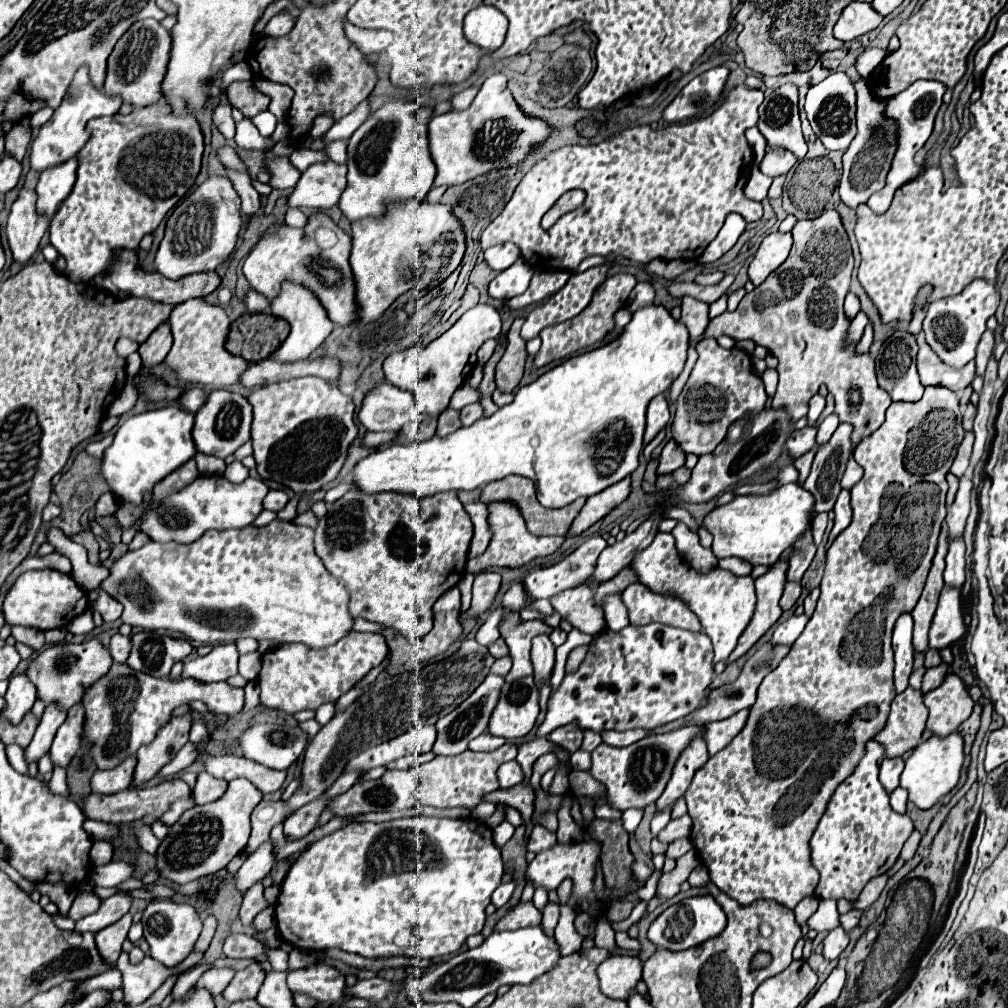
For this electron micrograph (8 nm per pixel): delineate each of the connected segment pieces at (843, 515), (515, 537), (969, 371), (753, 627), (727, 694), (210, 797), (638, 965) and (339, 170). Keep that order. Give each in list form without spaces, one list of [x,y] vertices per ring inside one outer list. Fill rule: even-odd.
[[[843,489],[840,492],[833,511],[835,514],[834,526],[829,534],[828,542],[825,547],[826,551],[837,535],[851,523],[852,509],[850,506],[850,491]]]
[[[495,502],[489,504],[489,524],[493,530],[493,540],[489,544],[489,548],[485,550],[484,554],[467,560],[465,567],[466,572],[477,574],[488,567],[505,566],[505,568],[517,568],[527,564],[533,558],[539,556],[549,556],[553,554],[561,544],[563,544],[563,536],[535,536],[525,528],[525,522],[519,514],[519,510],[507,502]]]
[[[923,332],[917,336],[919,354],[917,354],[917,370],[923,386],[945,386],[953,392],[965,390],[975,378],[975,362],[969,362],[965,368],[951,368],[939,360],[939,356],[925,344]]]
[[[779,560],[763,576],[759,576],[755,580],[757,598],[759,598],[755,614],[751,618],[751,624],[745,628],[743,636],[739,638],[737,648],[727,658],[727,662],[735,662],[737,658],[741,658],[779,620],[779,616],[781,616],[779,598],[783,594],[783,586],[787,582],[785,572],[787,572],[787,562]]]
[[[771,642],[763,644],[763,646],[745,662],[745,666],[743,666],[743,670],[741,670],[741,674],[739,674],[739,678],[737,678],[735,682],[725,684],[725,686],[721,686],[721,688],[717,688],[717,690],[711,690],[707,702],[705,702],[699,710],[695,710],[689,718],[671,722],[671,724],[661,726],[661,728],[657,728],[657,730],[661,730],[661,732],[671,732],[671,730],[677,730],[677,728],[685,726],[687,722],[691,722],[691,724],[705,724],[705,722],[713,722],[713,720],[723,720],[723,718],[729,718],[729,716],[733,716],[735,712],[739,712],[739,710],[743,710],[743,708],[751,708],[751,704],[755,702],[759,684],[763,682],[763,678],[765,678],[773,668],[779,666],[779,662],[787,656],[787,650],[791,650],[791,646],[773,646]]]
[[[201,772],[201,774],[197,776],[197,786],[195,786],[195,790],[193,790],[193,794],[195,794],[195,804],[209,804],[209,802],[213,802],[215,798],[219,800],[219,798],[225,794],[225,790],[227,790],[227,782],[217,780],[217,778],[213,778],[211,774],[207,774],[207,772]]]
[[[615,954],[607,958],[599,968],[600,989],[605,996],[615,1000],[629,1000],[629,996],[635,992],[637,982],[641,980],[643,960],[639,956],[623,956]]]
[[[331,160],[311,164],[303,172],[293,194],[289,196],[289,206],[329,210],[339,202],[339,196],[347,186],[345,174],[347,174],[345,164],[335,164]]]

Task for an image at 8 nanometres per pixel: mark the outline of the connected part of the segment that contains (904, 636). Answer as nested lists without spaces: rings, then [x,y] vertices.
[[[903,614],[893,630],[893,652],[895,652],[895,690],[897,694],[909,686],[909,676],[913,672],[913,618]]]

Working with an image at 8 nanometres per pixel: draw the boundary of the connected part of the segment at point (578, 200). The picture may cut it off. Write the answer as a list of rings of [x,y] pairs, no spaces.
[[[569,190],[569,192],[565,192],[565,194],[551,206],[551,210],[543,216],[543,222],[541,222],[543,230],[549,230],[565,212],[571,212],[571,210],[575,210],[579,204],[583,204],[583,200],[585,200],[585,192],[583,192],[583,190]]]

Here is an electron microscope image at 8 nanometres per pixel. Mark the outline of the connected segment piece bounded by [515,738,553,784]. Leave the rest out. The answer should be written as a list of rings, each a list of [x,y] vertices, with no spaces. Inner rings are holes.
[[[523,738],[523,740],[517,740],[515,744],[519,744],[517,746],[519,748],[519,754],[516,756],[516,761],[525,774],[522,783],[527,784],[532,774],[532,765],[541,754],[551,752],[553,744],[547,738]]]

